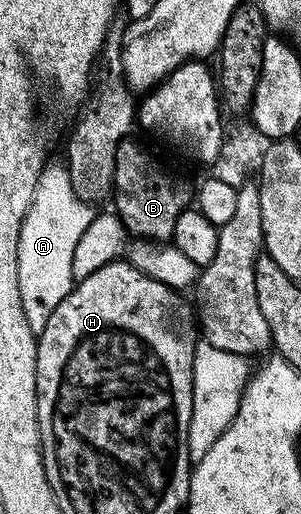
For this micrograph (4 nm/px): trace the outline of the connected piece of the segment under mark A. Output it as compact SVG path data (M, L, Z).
M48 163L40 174L36 192L32 196L32 204L24 216L24 221L21 222L20 241L17 242L17 282L20 288L21 306L32 332L36 334L42 332L45 322L49 322L49 314L53 314L53 310L61 306L61 302L75 287L73 252L96 215L96 209L92 205L84 204L74 194L66 167L62 163Z

